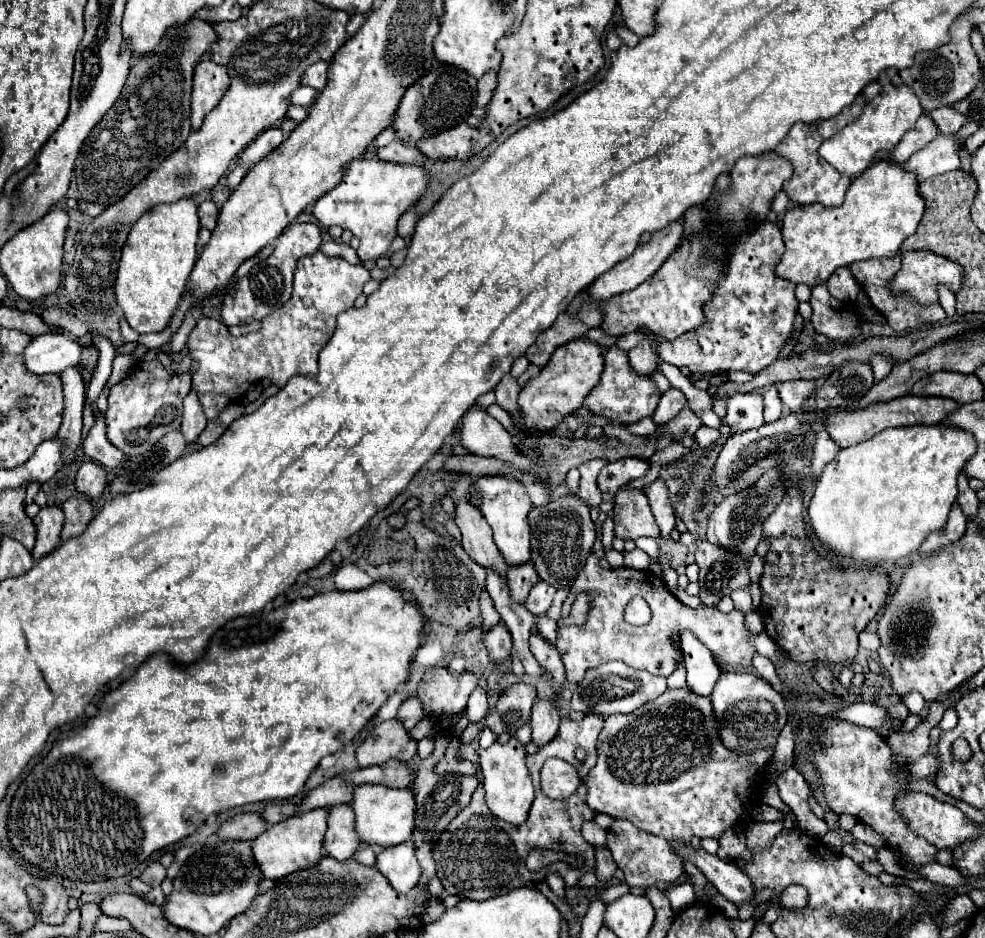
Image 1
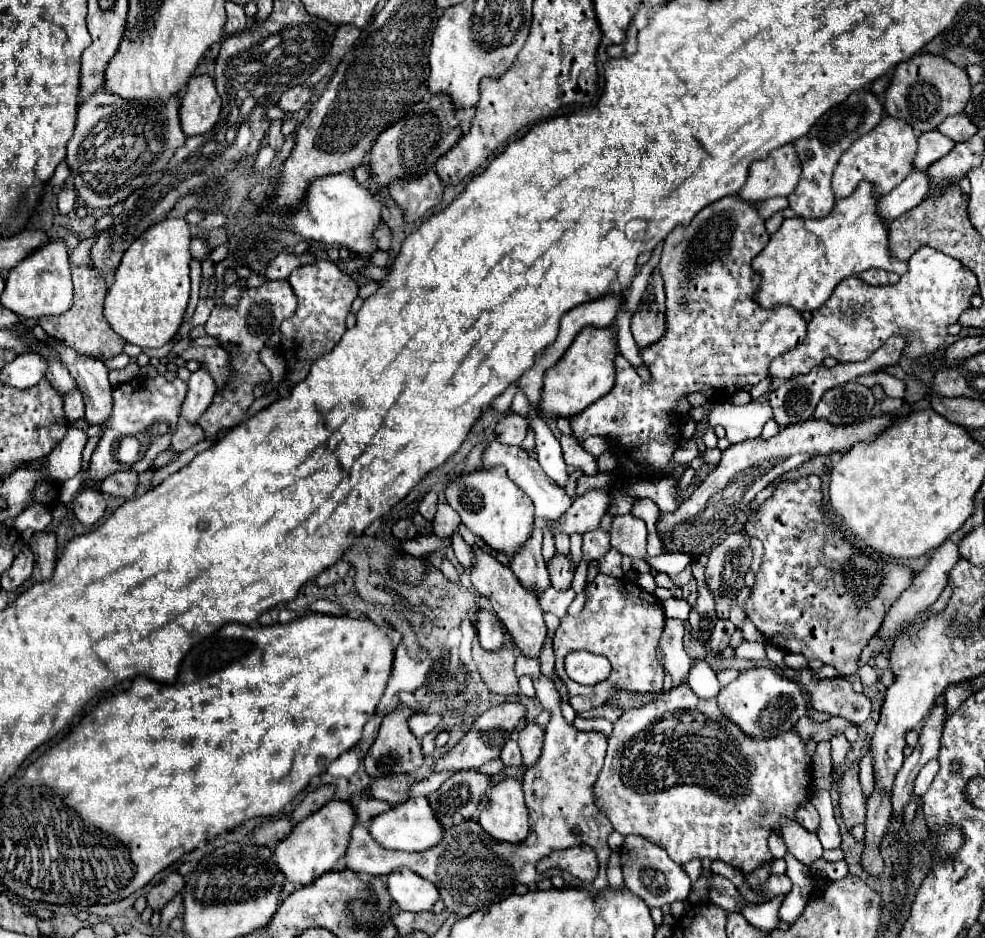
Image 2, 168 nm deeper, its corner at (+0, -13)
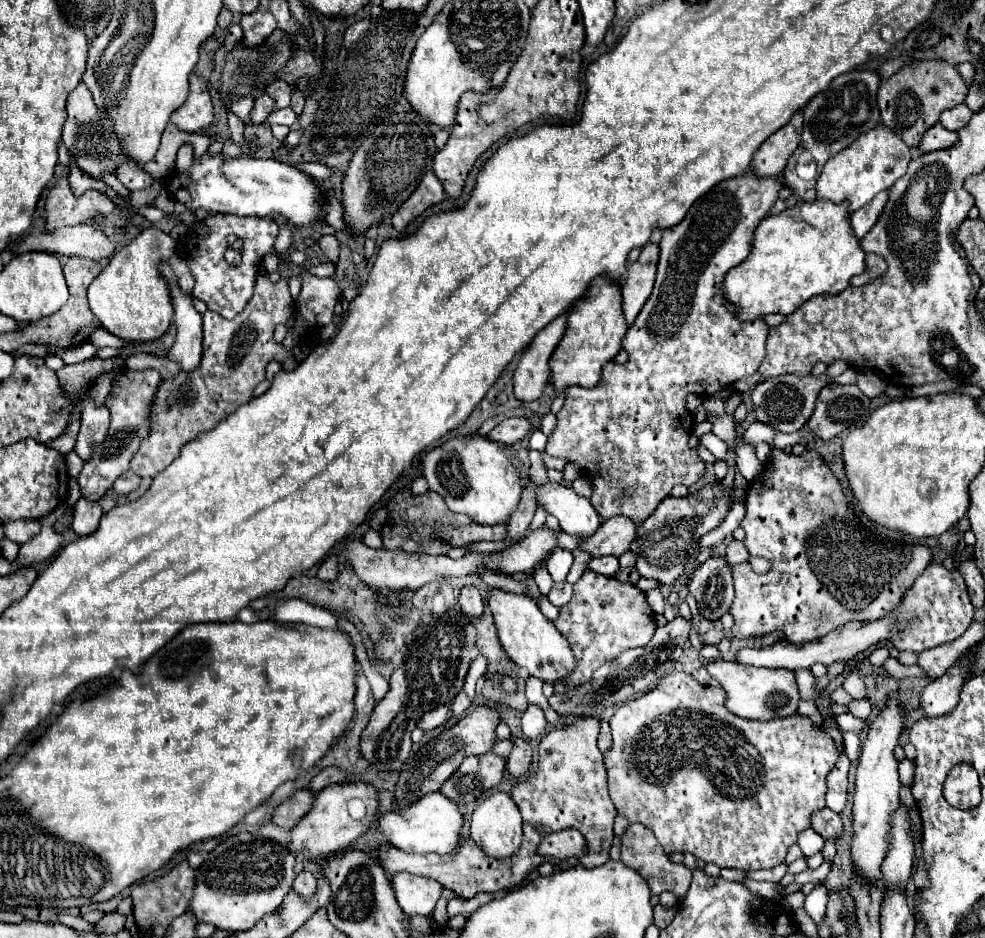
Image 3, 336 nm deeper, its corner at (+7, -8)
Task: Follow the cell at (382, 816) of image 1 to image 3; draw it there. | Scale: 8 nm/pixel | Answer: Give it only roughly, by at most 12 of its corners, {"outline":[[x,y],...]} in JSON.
{"outline":[[439,792],[379,818],[403,852],[447,854],[463,814]]}

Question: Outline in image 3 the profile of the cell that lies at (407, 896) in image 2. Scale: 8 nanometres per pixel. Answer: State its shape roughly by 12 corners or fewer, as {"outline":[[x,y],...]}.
{"outline":[[395,874],[391,886],[407,916],[429,916],[441,884],[415,874]]}

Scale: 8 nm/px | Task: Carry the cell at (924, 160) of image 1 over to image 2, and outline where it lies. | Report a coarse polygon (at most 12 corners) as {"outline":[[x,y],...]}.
{"outline":[[914,169],[878,199],[876,215],[890,223],[928,193],[930,179]]}

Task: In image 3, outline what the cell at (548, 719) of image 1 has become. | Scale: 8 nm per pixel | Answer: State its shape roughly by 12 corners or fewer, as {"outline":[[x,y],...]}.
{"outline":[[511,736],[507,770],[521,776],[531,764],[529,740]]}

